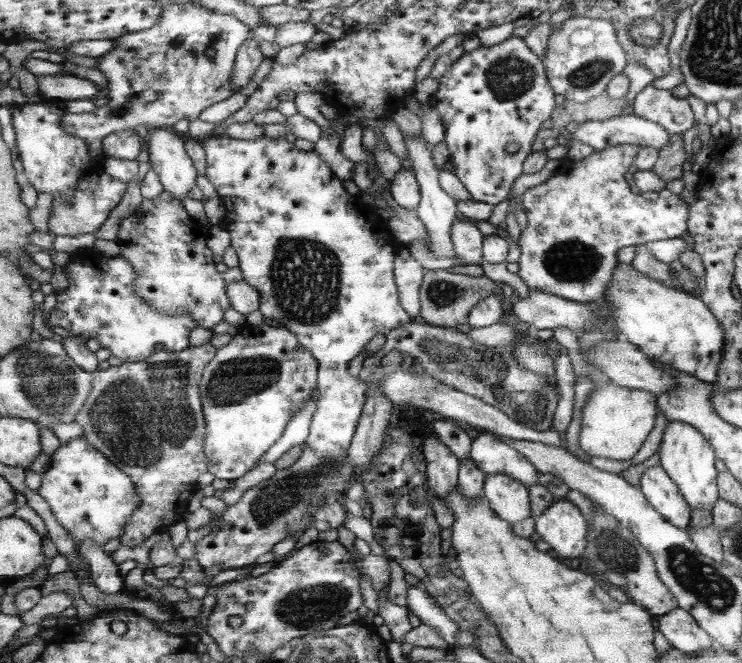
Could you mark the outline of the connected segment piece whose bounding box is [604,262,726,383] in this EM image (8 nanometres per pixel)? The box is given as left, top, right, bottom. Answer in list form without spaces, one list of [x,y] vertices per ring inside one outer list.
[[[620,262],[604,297],[604,302],[609,306],[615,318],[615,325],[623,339],[638,346],[649,359],[659,360],[666,366],[696,376],[700,380],[715,382],[719,376],[723,349],[726,348],[726,335],[719,319],[712,314],[711,307],[703,299],[661,283],[658,279],[636,270],[631,263]]]

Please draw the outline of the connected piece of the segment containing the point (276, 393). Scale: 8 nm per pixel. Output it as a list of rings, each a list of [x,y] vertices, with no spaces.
[[[248,326],[248,334],[243,327],[232,336],[226,346],[217,349],[212,366],[204,370],[202,391],[203,414],[207,420],[207,444],[204,451],[210,463],[209,472],[220,480],[236,482],[256,467],[267,450],[283,437],[284,430],[300,410],[311,400],[316,389],[316,360],[312,353],[296,338],[294,331],[287,327]]]

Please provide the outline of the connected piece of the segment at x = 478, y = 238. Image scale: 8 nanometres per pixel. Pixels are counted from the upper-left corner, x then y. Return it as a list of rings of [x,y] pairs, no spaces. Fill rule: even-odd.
[[[456,219],[454,221],[451,226],[451,239],[454,243],[456,256],[461,258],[462,264],[479,264],[483,259],[483,241],[486,240],[486,236],[470,219]]]

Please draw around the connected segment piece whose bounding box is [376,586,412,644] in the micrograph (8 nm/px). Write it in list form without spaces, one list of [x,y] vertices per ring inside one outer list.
[[[388,586],[381,588],[381,590],[376,590],[378,593],[378,602],[380,611],[378,615],[382,616],[384,623],[391,632],[391,640],[398,642],[398,644],[403,642],[403,638],[412,630],[412,624],[408,620],[408,607],[399,606],[395,603],[390,603],[386,599],[388,593]]]

